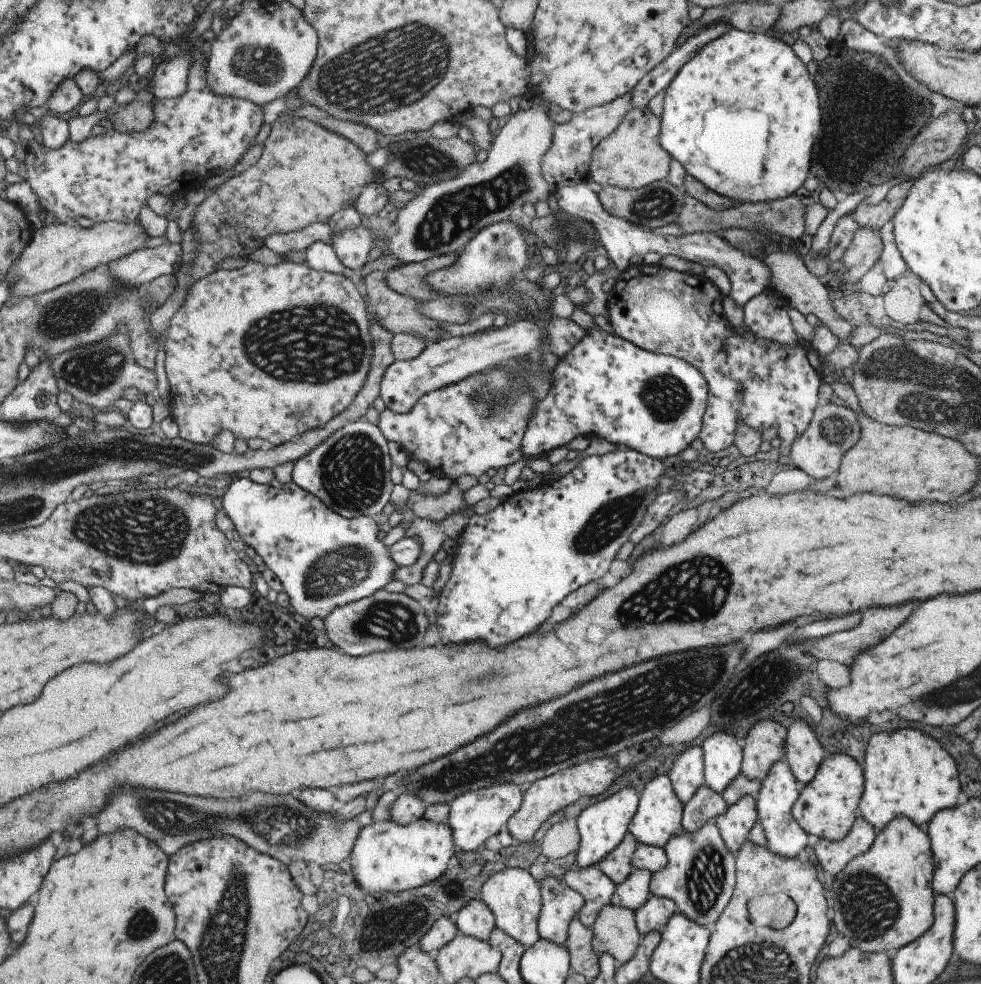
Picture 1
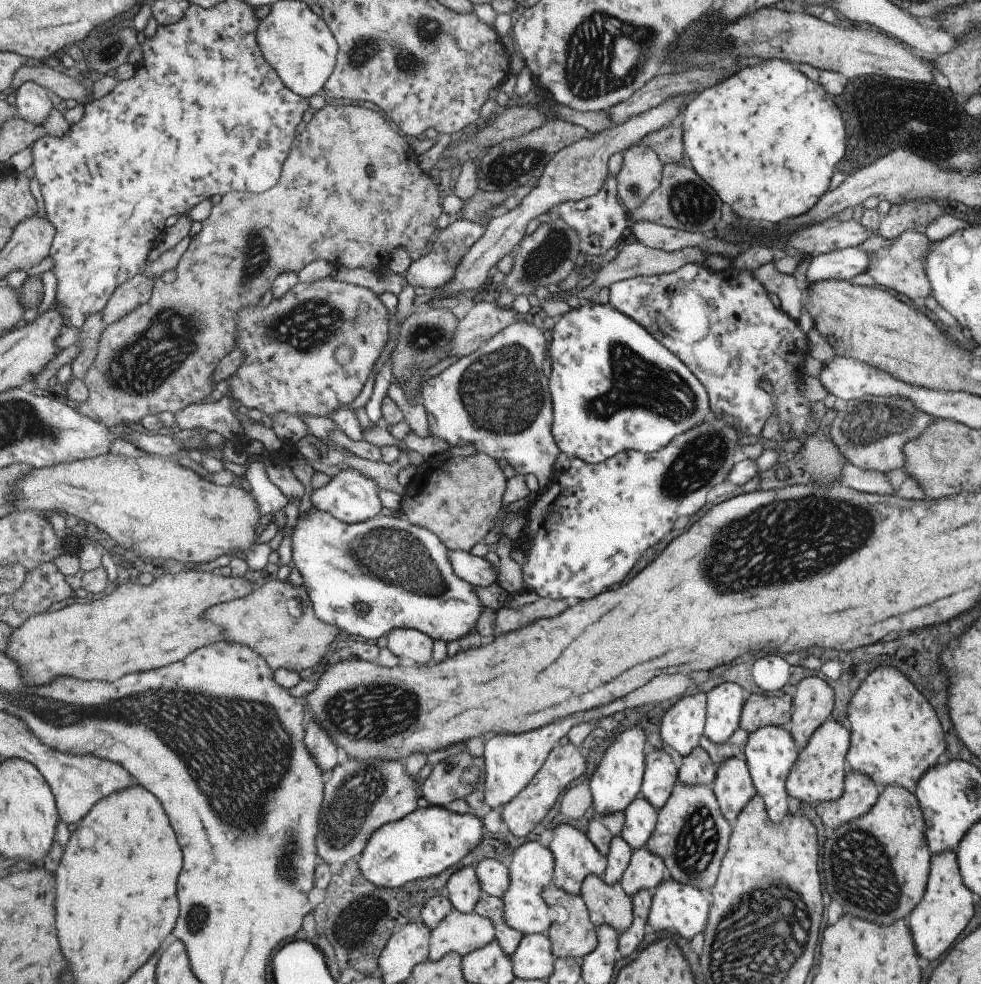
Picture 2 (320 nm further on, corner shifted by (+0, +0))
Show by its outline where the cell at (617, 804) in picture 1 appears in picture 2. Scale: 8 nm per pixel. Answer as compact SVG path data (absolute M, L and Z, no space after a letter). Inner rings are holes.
M634 719L632 725L622 730L603 752L594 772L588 779L593 810L598 815L622 812L633 798L640 794L640 784L644 771L645 735L643 727Z

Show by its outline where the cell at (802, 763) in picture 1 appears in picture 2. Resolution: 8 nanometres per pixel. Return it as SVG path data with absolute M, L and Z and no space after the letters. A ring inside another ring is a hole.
M805 677L790 690L791 700L787 731L799 749L816 728L829 718L834 705L833 691L818 677Z

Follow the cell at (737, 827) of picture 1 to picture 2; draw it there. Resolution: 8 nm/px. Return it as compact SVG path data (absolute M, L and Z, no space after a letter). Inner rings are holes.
M729 757L718 764L711 788L718 809L731 824L734 824L733 820L741 808L756 793L746 762L739 757Z

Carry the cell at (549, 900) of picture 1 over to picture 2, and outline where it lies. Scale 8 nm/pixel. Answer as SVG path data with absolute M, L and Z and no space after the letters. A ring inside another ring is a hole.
M525 840L522 845L513 849L508 870L508 887L500 898L502 918L507 926L514 928L522 935L544 933L553 922L553 913L542 899L542 890L551 883L553 874L553 857L548 848L543 848L538 841Z

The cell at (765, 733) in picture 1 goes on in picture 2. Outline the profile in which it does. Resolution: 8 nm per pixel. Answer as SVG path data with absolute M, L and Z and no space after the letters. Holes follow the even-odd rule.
M790 690L774 694L765 692L747 694L741 705L739 727L743 727L748 734L765 725L787 728L792 711L790 700Z

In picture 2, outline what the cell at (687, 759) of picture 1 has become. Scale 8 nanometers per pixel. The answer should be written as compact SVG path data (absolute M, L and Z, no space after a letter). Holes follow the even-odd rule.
M702 691L683 696L661 716L660 739L681 756L688 755L703 735L705 701Z

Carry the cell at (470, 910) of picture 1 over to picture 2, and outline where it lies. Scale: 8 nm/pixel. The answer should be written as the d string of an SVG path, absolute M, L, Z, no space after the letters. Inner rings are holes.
M473 866L460 868L451 874L446 880L444 893L453 909L470 913L482 893Z

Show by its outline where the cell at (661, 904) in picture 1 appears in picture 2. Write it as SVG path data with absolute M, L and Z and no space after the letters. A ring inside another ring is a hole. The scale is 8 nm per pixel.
M639 847L631 851L627 866L618 883L623 892L631 898L639 889L652 892L653 888L667 876L669 876L668 870L661 858L644 847Z

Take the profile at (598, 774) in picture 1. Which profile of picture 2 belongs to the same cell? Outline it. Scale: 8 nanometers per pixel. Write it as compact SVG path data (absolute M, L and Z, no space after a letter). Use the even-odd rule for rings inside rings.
M571 743L555 745L546 756L543 764L535 773L535 776L501 808L500 817L504 830L517 838L525 836L538 822L548 815L548 810L553 806L557 796L573 782L577 780L585 770L584 756Z

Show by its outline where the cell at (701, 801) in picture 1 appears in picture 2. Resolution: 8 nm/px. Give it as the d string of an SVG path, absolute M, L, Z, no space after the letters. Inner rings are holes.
M697 745L688 755L681 757L678 768L677 781L684 785L707 785L716 773L716 766L703 747Z

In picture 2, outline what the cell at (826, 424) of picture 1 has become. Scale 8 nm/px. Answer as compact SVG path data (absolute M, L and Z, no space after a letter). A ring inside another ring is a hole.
M861 396L847 401L843 410L835 411L835 417L829 424L829 440L839 448L846 464L861 471L885 473L903 466L903 446L917 438L931 420L935 420L935 417L915 410L899 396Z

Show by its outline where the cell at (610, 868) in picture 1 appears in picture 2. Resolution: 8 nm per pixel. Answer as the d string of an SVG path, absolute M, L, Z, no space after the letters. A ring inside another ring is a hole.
M614 812L590 818L587 831L584 832L599 854L606 855L608 844L615 835L620 836L623 813Z

